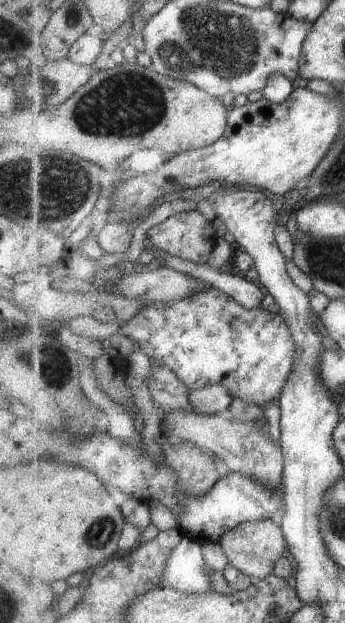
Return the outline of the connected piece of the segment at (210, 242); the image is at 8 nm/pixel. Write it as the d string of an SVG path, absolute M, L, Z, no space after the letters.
M197 210L176 212L172 216L151 227L146 232L147 245L169 253L177 258L189 259L195 263L205 264L211 259L211 251L215 249L215 229L203 213Z

